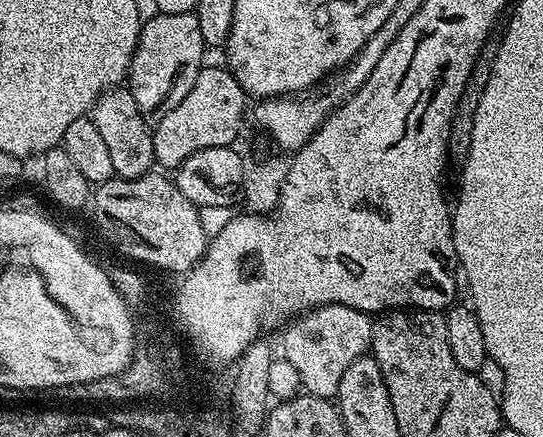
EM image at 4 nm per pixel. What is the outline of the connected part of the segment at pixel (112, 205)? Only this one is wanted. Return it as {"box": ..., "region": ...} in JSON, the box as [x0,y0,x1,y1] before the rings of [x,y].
{"box":[94,174,210,273],"region":[[[156,174],[137,179],[114,177],[99,184],[94,191],[96,227],[122,254],[164,271],[187,273],[204,256],[210,237],[202,229],[200,208],[177,189],[169,176]]]}

